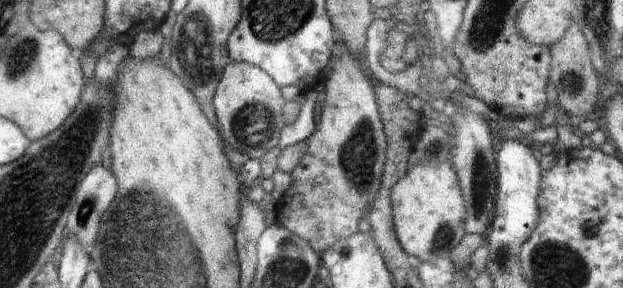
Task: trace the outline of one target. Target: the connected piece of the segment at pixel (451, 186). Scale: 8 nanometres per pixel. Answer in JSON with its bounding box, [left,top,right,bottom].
[391,163,466,261]

